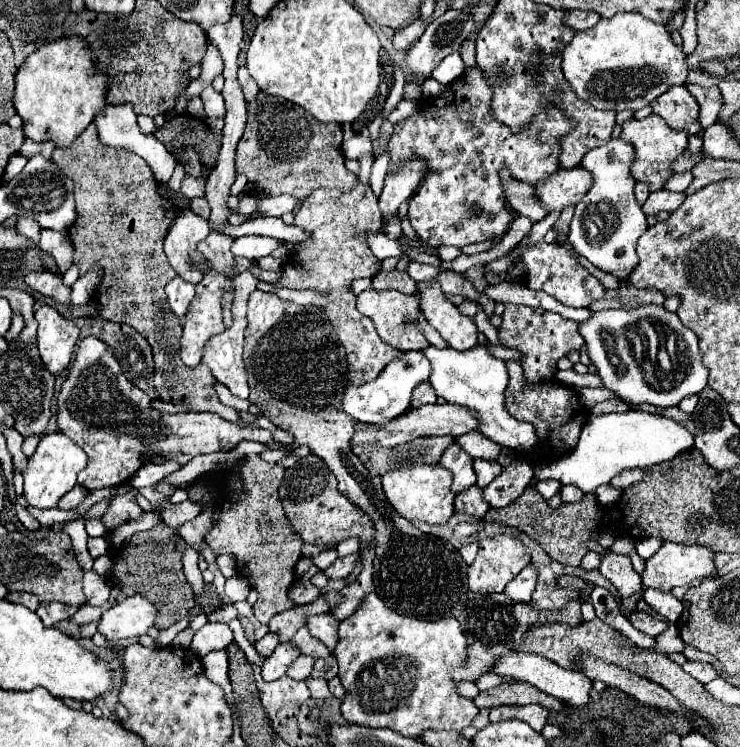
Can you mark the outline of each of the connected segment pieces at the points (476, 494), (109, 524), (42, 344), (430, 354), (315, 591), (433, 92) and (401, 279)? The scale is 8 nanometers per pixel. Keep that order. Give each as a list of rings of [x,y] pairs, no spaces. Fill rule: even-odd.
[[[479,486],[469,488],[469,492],[461,492],[461,496],[455,496],[455,514],[469,514],[481,520],[487,510],[489,504],[485,504],[483,490]]]
[[[123,494],[123,496],[115,496],[111,500],[111,504],[107,506],[105,514],[101,516],[101,522],[105,524],[107,530],[113,530],[125,522],[137,520],[141,516],[141,508],[139,504],[131,498],[131,494]]]
[[[43,304],[35,312],[35,320],[39,324],[37,328],[37,348],[39,356],[53,376],[61,374],[73,356],[75,344],[79,340],[79,328],[63,318],[53,306]]]
[[[477,344],[469,350],[453,350],[453,348],[435,348],[429,346],[421,350],[421,354],[431,362],[431,376],[429,382],[435,388],[437,396],[445,398],[449,404],[459,404],[469,408],[479,418],[479,432],[497,442],[499,446],[513,448],[519,452],[533,452],[537,446],[537,434],[533,432],[531,424],[519,422],[509,412],[505,412],[505,388],[509,384],[507,366],[503,360],[495,358],[487,346]]]
[[[297,582],[289,588],[289,600],[293,600],[295,606],[303,606],[319,596],[319,588],[315,588],[311,582]]]
[[[429,77],[423,82],[422,98],[435,98],[443,93],[443,88],[434,78]]]
[[[381,270],[375,278],[373,278],[373,286],[379,286],[383,290],[399,290],[405,294],[413,294],[417,290],[415,280],[409,278],[407,272],[399,272],[399,270]]]

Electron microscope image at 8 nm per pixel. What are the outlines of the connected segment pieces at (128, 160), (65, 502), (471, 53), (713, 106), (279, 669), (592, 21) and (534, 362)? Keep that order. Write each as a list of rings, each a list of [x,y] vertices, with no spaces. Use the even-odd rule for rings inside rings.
[[[89,124],[85,128],[85,132],[79,134],[71,146],[55,148],[53,160],[75,182],[73,194],[75,194],[75,202],[77,202],[77,220],[69,228],[69,238],[75,246],[75,264],[79,266],[79,274],[83,276],[95,264],[103,266],[103,280],[101,280],[99,288],[95,290],[95,300],[99,302],[99,318],[111,320],[111,322],[125,322],[125,324],[137,328],[147,338],[147,342],[153,348],[155,388],[157,388],[157,394],[161,400],[175,402],[175,404],[181,402],[181,404],[191,406],[191,410],[195,410],[195,412],[197,410],[215,412],[229,422],[245,424],[245,420],[241,420],[233,408],[229,408],[217,400],[217,394],[213,388],[215,378],[211,376],[211,370],[205,366],[205,362],[199,362],[195,368],[189,368],[181,362],[181,356],[177,350],[179,338],[183,334],[181,320],[175,318],[175,314],[171,312],[171,308],[167,304],[167,296],[163,292],[165,284],[177,276],[177,272],[173,270],[173,266],[169,264],[169,260],[163,252],[163,240],[181,210],[177,206],[173,206],[171,200],[165,200],[157,192],[159,182],[155,180],[149,164],[141,156],[137,156],[133,152],[125,152],[125,148],[117,150],[111,146],[105,146],[97,136],[95,124]]]
[[[77,484],[71,492],[67,492],[67,494],[61,498],[61,502],[57,502],[57,508],[59,508],[59,510],[73,510],[75,506],[79,506],[79,504],[87,498],[87,494],[89,494],[89,492]]]
[[[469,38],[467,44],[461,46],[461,56],[463,56],[465,66],[473,66],[475,64],[475,40],[473,38]]]
[[[689,84],[687,86],[689,92],[693,94],[693,98],[697,100],[699,104],[699,124],[703,126],[703,130],[711,124],[717,122],[717,116],[719,116],[719,110],[723,106],[723,98],[721,98],[721,92],[717,86],[711,86],[711,88],[703,88],[703,86],[697,86],[697,84]]]
[[[293,642],[279,644],[275,648],[275,652],[269,658],[265,658],[265,662],[263,662],[263,672],[261,672],[263,674],[263,680],[265,682],[279,680],[287,672],[287,668],[297,660],[299,654],[301,652],[295,648]]]
[[[567,10],[563,22],[569,24],[569,28],[581,32],[581,30],[589,30],[599,22],[599,14],[597,12],[583,12],[583,10]]]
[[[507,304],[503,312],[503,326],[499,328],[499,340],[507,348],[515,348],[523,354],[521,366],[525,378],[529,382],[541,382],[553,376],[553,368],[559,358],[567,356],[571,350],[579,350],[583,346],[583,336],[579,334],[579,324],[573,320],[565,320],[555,312],[543,308],[517,306]]]

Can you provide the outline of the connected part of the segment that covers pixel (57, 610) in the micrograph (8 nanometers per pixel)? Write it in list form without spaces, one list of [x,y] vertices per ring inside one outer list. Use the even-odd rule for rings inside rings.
[[[49,602],[49,604],[41,604],[37,608],[37,616],[41,618],[41,622],[45,626],[55,626],[61,620],[69,620],[73,616],[73,612],[77,612],[77,606],[67,606],[61,602]]]

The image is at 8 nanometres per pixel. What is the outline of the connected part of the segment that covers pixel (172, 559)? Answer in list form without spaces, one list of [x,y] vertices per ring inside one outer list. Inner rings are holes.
[[[157,524],[147,532],[137,532],[131,538],[131,544],[119,554],[115,554],[115,566],[111,572],[111,582],[121,588],[117,600],[123,600],[131,594],[145,596],[151,604],[157,604],[157,628],[165,630],[185,618],[193,608],[194,593],[191,584],[185,580],[183,574],[183,550],[185,542],[165,524]]]

